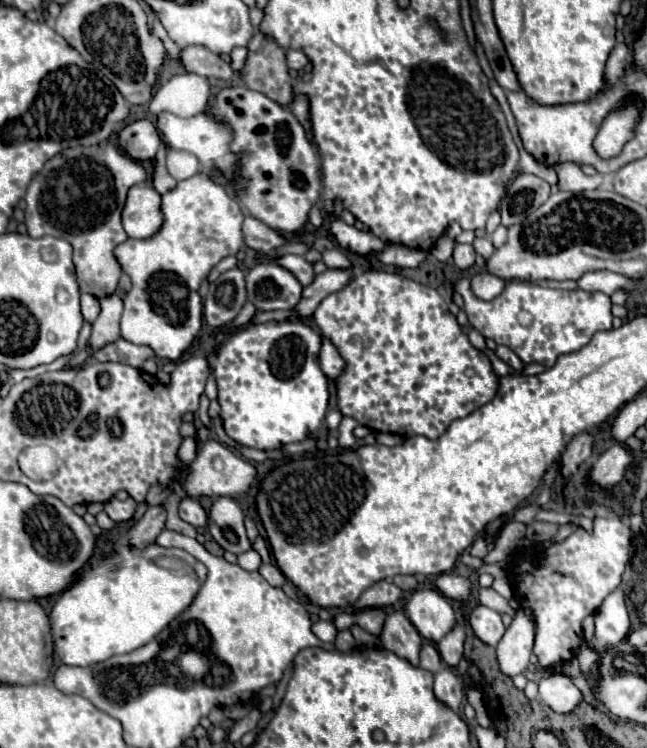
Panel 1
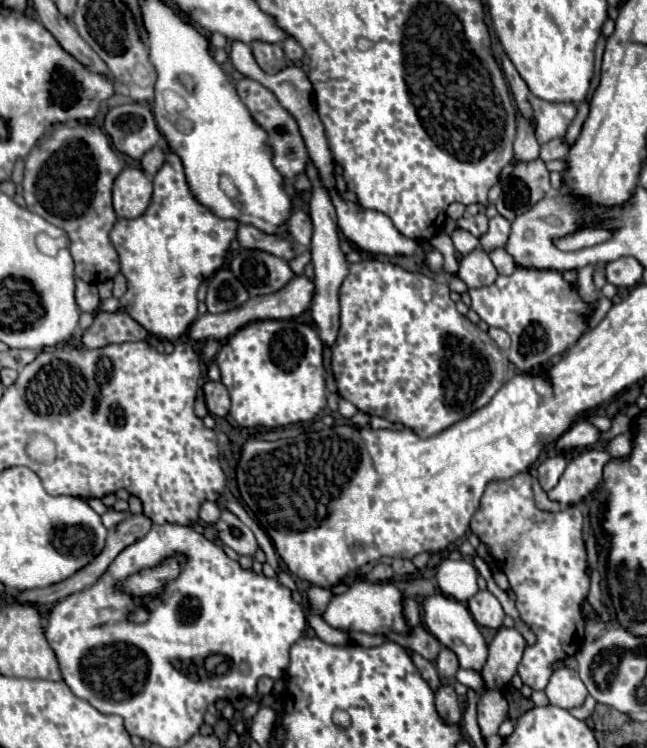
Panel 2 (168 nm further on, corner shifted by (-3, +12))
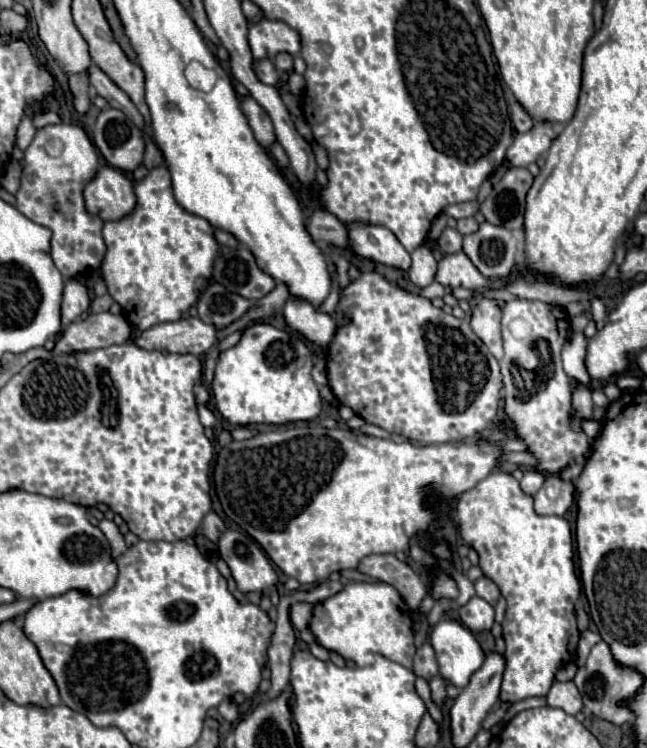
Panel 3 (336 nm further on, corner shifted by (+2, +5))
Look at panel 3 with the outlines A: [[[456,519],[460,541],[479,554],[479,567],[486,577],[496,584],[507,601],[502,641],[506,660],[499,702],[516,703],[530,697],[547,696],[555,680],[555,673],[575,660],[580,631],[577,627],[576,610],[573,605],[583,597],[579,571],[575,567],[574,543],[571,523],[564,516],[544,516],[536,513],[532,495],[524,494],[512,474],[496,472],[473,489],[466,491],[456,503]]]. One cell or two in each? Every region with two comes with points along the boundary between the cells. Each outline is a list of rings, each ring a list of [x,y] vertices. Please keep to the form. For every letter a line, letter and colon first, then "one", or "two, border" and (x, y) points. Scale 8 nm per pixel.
A: one

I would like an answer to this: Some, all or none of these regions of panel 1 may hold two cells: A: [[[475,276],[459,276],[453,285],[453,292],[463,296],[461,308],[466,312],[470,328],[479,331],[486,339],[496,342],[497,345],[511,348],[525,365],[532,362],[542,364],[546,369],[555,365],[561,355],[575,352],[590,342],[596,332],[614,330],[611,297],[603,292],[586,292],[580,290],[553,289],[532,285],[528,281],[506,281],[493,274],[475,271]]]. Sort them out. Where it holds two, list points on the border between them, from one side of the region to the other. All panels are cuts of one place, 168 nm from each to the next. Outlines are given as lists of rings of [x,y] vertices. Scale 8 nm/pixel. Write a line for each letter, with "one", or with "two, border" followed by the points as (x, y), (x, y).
A: two, border (469, 276), (472, 291), (478, 297), (486, 300), (499, 295), (508, 281)

